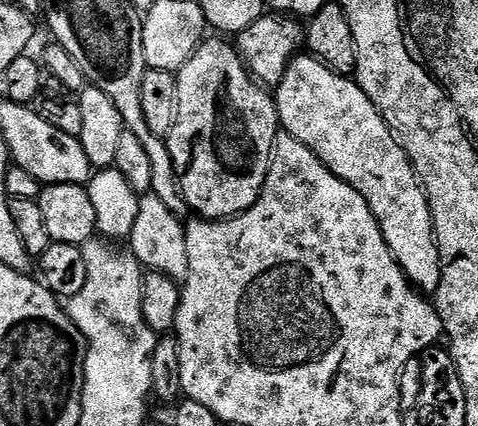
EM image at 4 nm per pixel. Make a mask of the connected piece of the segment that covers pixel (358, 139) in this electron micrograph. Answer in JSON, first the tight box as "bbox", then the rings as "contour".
{"bbox":[274,56,440,292],"contour":[[[297,56],[292,59],[288,71],[284,73],[284,79],[275,91],[274,101],[283,133],[306,144],[306,148],[310,148],[310,152],[314,152],[314,156],[318,156],[318,160],[322,160],[322,164],[326,164],[326,168],[330,168],[336,178],[350,184],[350,188],[354,188],[364,197],[366,204],[370,204],[380,231],[384,233],[386,244],[404,275],[417,290],[436,292],[440,287],[440,249],[436,246],[436,232],[432,229],[428,198],[407,152],[400,147],[396,135],[385,124],[384,117],[376,111],[366,92],[362,92],[362,88],[351,77],[335,74],[319,58]]]}

